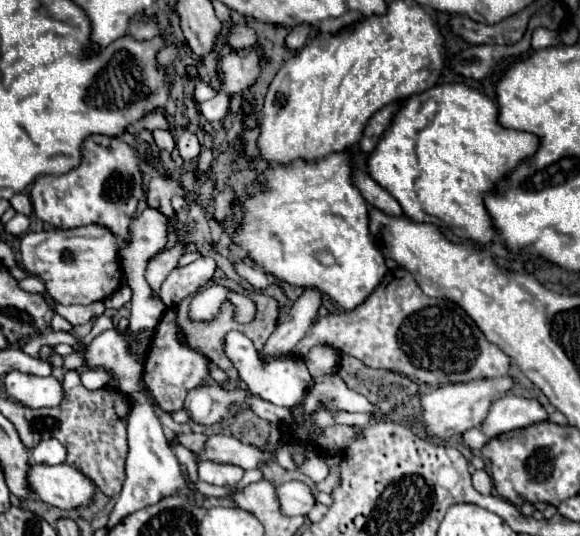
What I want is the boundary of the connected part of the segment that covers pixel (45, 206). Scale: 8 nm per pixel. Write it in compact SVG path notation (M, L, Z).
M100 134L90 136L84 142L82 156L82 164L68 174L36 178L30 192L34 214L60 230L102 224L116 234L120 244L126 244L126 240L130 240L134 212L144 198L140 158L124 140Z

